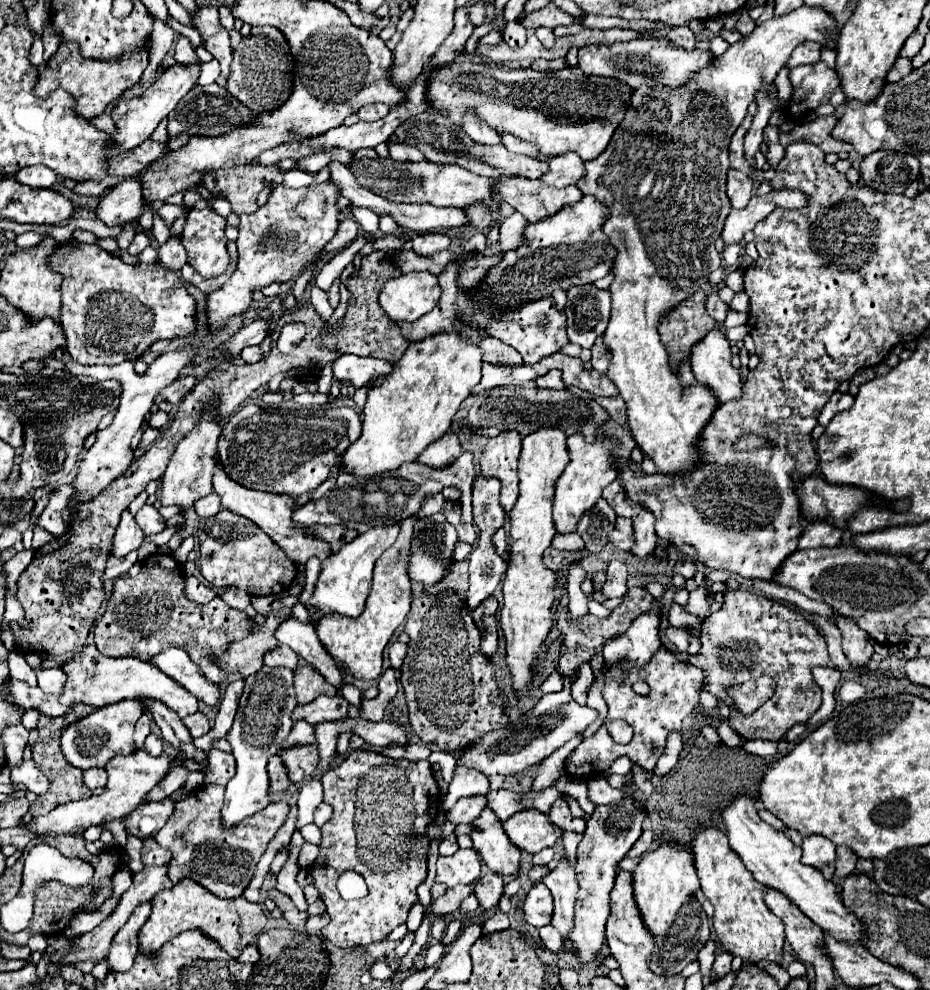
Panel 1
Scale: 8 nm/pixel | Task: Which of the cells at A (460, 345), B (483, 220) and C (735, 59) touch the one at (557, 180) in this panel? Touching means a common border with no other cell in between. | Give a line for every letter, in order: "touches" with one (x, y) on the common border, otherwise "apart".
A: apart
B: apart
C: touches (584, 175)

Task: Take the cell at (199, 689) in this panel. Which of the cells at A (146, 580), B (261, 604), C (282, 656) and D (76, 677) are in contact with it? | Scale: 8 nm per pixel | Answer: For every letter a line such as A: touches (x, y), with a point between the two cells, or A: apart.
A: touches (191, 659)
B: apart
C: apart
D: touches (175, 681)

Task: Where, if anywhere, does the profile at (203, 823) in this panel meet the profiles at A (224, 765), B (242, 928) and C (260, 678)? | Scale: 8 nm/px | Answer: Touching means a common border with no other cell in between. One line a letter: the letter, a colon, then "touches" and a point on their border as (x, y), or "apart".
A: touches (214, 784)
B: touches (207, 889)
C: touches (242, 819)

